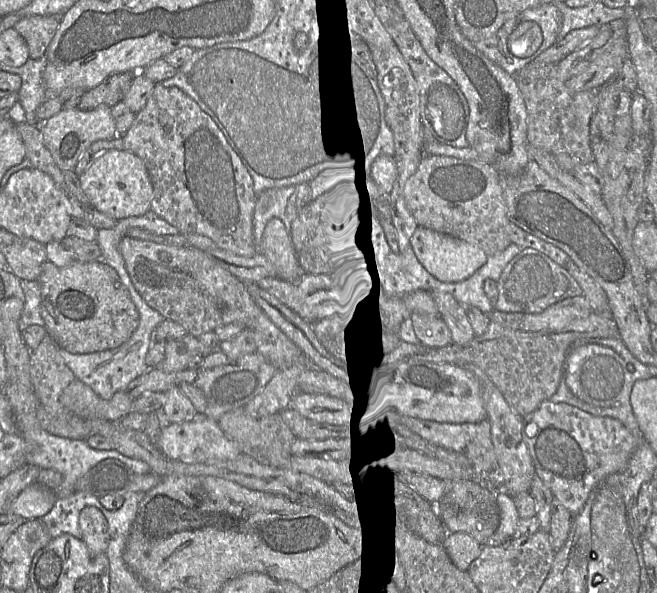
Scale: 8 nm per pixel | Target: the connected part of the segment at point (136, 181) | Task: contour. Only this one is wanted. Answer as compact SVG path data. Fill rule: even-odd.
M111 149L101 153L78 178L92 207L116 220L150 211L153 198L150 175L142 159L128 150Z

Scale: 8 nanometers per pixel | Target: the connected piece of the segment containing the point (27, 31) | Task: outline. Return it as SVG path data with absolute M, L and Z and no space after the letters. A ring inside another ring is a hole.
M31 15L23 17L14 25L15 30L25 39L31 59L38 59L46 54L60 21L60 16Z

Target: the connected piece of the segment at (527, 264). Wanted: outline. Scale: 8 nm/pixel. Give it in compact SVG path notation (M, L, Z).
M531 248L523 249L506 265L497 286L494 310L505 313L540 313L553 304L582 295L580 285L566 268Z

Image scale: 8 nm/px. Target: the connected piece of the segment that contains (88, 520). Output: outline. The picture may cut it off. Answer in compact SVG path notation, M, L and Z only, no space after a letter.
M84 507L79 516L81 539L92 555L105 553L109 544L108 523L99 508Z

